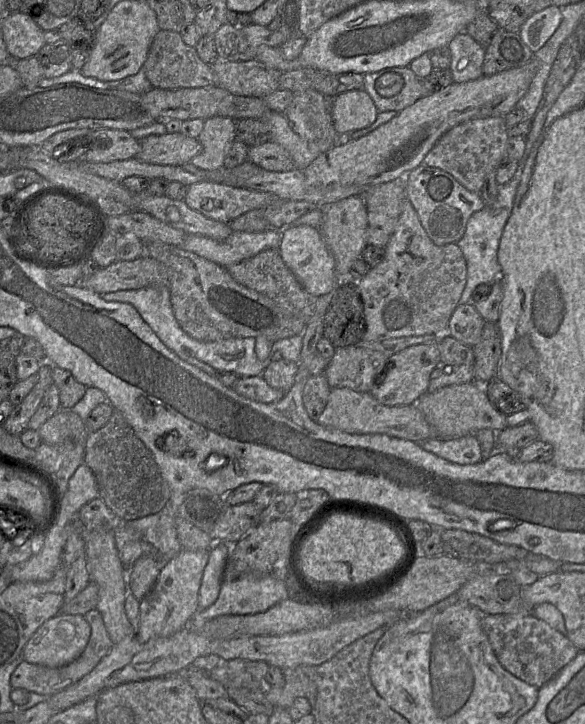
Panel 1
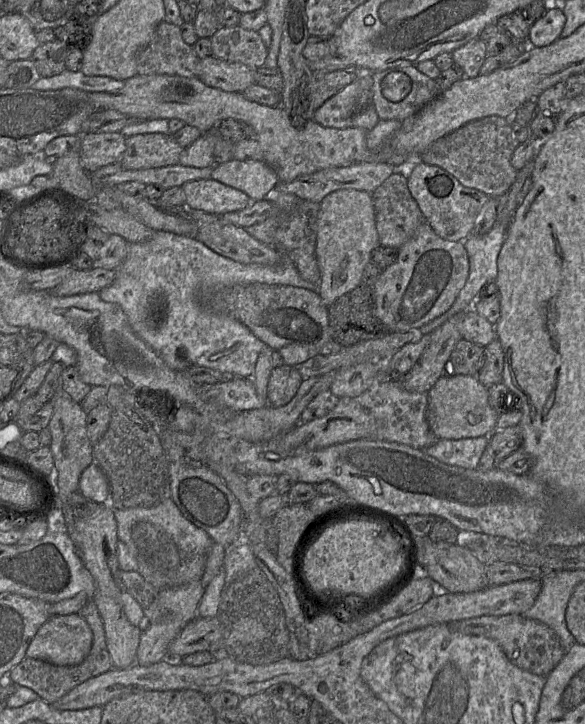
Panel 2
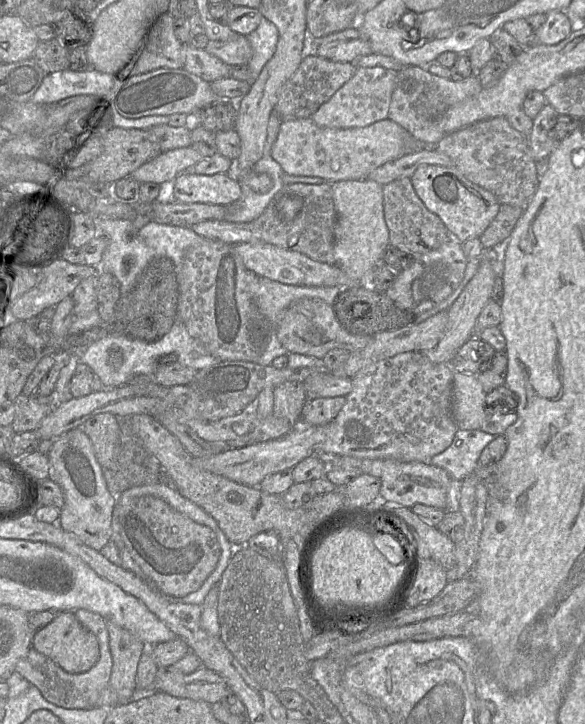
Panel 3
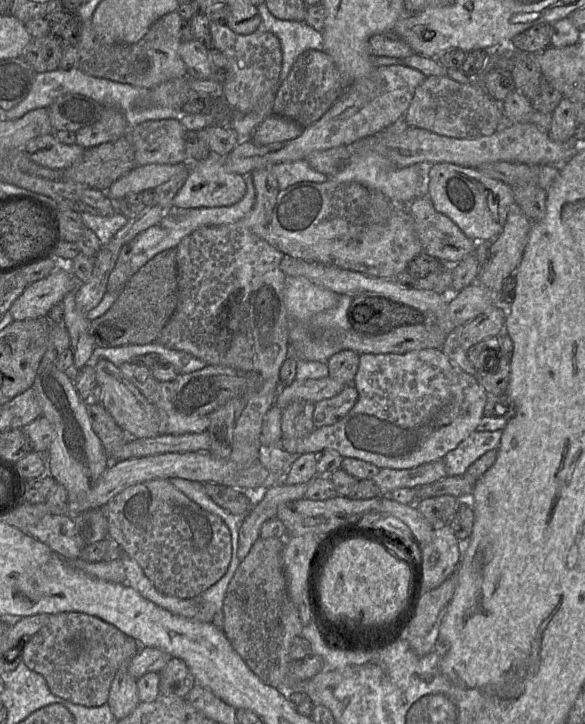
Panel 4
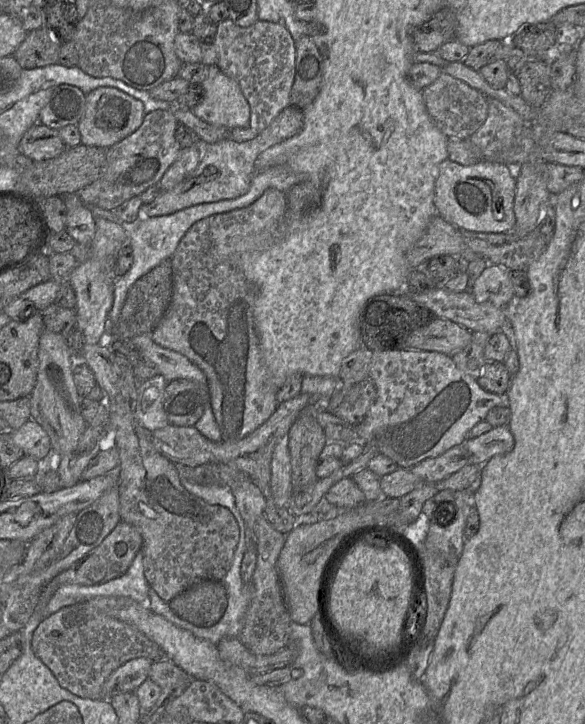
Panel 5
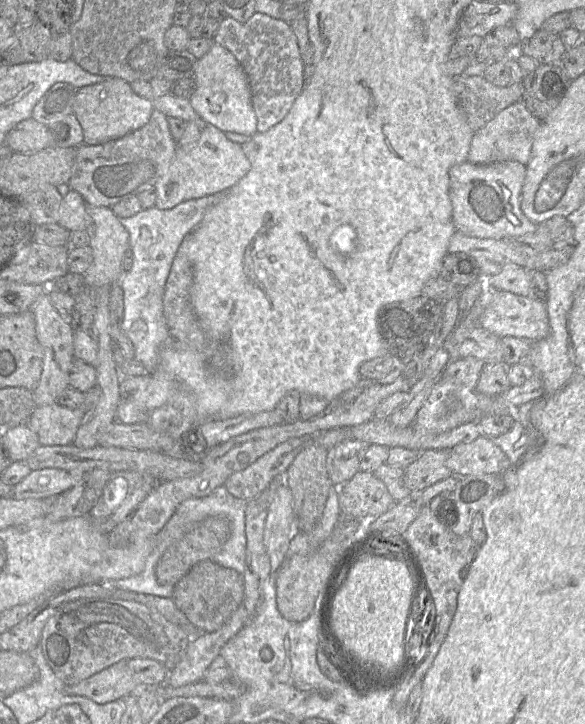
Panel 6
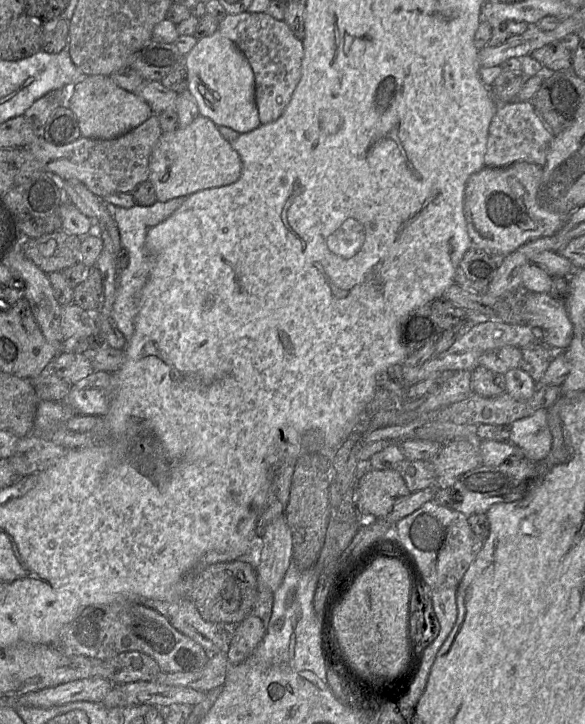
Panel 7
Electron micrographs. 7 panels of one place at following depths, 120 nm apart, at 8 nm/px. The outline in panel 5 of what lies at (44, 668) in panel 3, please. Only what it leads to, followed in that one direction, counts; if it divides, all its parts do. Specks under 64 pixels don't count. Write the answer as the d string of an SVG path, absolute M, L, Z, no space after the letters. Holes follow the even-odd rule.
M87 602L62 607L42 620L33 633L31 647L62 688L92 700L104 699L106 679L129 660L166 658L162 649L136 627L100 612Z

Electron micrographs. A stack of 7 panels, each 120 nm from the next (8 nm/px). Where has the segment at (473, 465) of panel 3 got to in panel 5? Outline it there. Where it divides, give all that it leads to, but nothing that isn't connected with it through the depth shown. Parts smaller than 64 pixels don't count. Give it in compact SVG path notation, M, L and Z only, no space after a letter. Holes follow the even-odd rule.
M499 426L491 431L467 439L464 443L470 455L470 463L484 465L493 457L509 453L515 446L515 439L509 426Z

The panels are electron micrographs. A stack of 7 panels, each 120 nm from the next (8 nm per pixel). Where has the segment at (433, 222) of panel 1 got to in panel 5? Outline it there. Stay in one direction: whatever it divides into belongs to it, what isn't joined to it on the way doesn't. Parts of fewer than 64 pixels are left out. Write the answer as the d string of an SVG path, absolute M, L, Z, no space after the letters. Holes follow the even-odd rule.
M451 160L443 161L435 182L434 204L437 213L447 222L468 232L507 233L515 226L515 168L492 161L479 161L463 166Z

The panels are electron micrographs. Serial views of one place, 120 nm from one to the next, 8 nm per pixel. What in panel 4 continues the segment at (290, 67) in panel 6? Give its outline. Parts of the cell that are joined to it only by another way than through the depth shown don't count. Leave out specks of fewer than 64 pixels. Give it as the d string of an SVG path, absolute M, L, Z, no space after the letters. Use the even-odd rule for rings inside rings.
M215 21L210 22L210 33L214 39L214 48L221 51L228 60L228 77L223 83L223 96L236 112L248 114L253 111L257 103L267 93L275 92L276 96L281 84L282 50L280 41L274 34L271 32L259 32L257 30L251 34L237 34L227 25L218 24Z

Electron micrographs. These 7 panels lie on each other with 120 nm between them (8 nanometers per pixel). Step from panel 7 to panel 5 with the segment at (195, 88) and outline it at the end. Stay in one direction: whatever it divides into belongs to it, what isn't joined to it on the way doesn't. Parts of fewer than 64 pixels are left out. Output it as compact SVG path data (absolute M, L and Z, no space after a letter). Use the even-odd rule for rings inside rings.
M214 65L209 67L209 74L201 86L203 100L191 109L195 116L228 130L249 127L250 106L237 81Z

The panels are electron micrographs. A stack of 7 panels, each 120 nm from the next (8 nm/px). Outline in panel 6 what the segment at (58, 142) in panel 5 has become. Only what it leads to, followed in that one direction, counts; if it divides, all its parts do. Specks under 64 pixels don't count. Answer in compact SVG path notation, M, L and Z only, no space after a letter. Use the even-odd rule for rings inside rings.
M31 117L13 127L4 143L15 153L33 154L50 147L52 136L48 126Z

